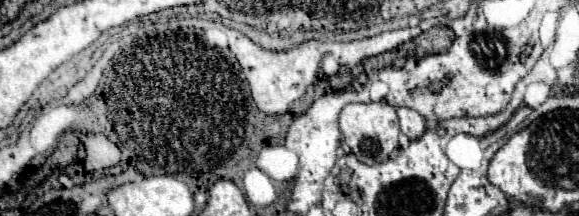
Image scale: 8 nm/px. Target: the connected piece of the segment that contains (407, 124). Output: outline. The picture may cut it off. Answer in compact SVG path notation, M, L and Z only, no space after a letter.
M397 108L397 116L399 116L399 124L401 124L401 132L409 138L409 140L417 140L423 136L425 128L425 118L411 108Z

